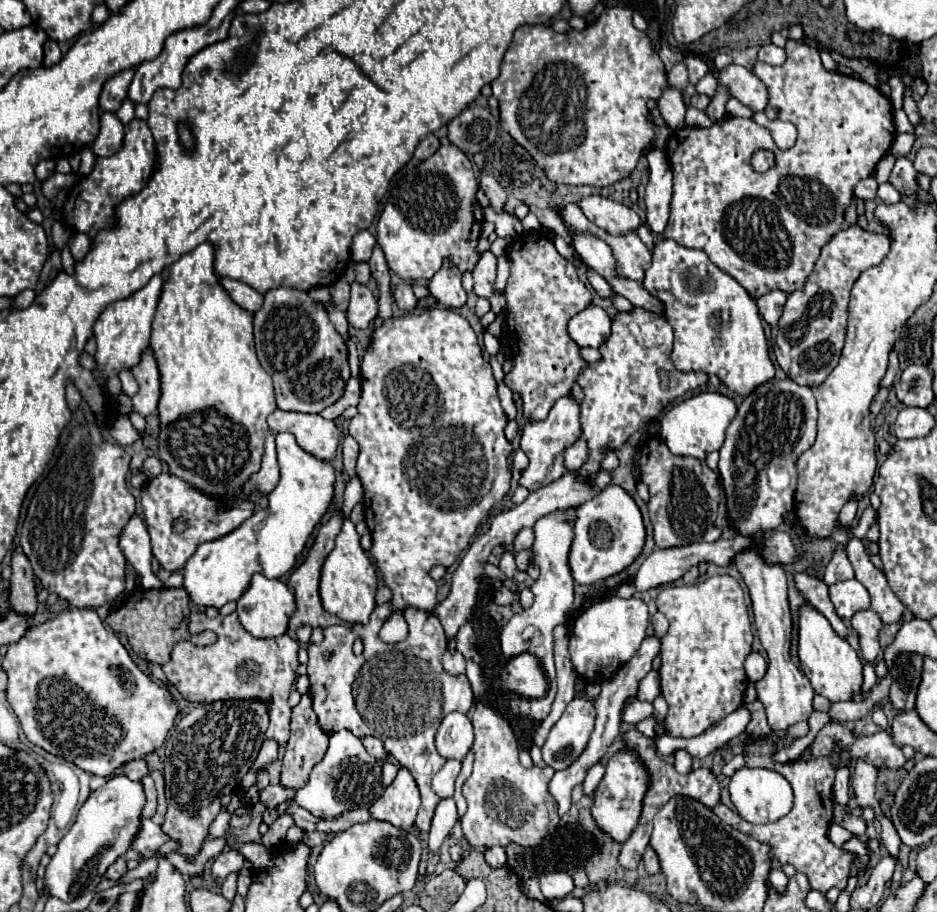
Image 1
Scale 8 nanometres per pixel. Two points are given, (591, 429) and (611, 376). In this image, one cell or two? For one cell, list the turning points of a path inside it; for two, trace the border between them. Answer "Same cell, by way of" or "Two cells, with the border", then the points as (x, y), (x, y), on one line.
Same cell, by way of (599, 403)

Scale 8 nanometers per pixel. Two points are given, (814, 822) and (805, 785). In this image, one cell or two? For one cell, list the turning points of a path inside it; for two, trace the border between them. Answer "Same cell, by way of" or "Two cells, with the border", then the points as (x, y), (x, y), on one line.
Same cell, by way of (801, 808)

